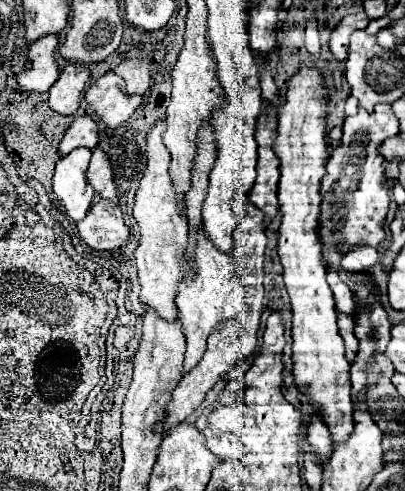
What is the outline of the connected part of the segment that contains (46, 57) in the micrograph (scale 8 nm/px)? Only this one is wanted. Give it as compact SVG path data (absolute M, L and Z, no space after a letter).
M48 35L32 43L28 51L28 61L24 69L18 73L18 85L24 91L48 91L54 81L60 75L58 63L56 63L56 47L58 47L58 35Z

